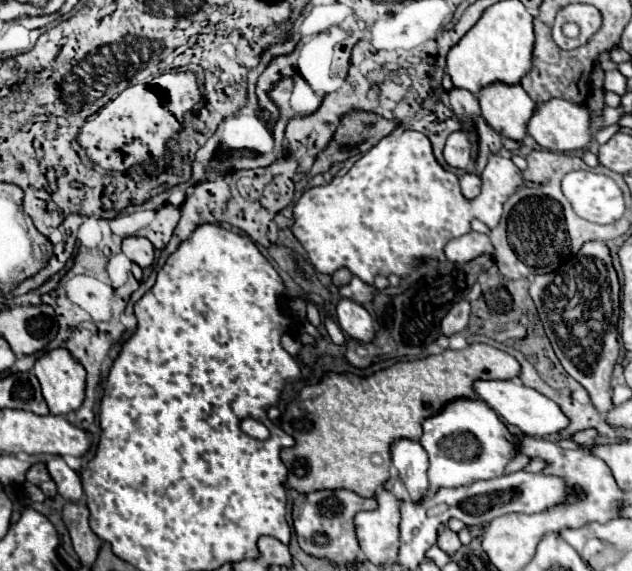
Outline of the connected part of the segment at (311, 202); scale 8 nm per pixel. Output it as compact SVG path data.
M404 129L400 133L382 137L366 155L362 155L352 165L346 175L336 175L328 185L304 191L294 205L294 225L298 225L294 237L298 237L298 241L302 243L312 267L318 273L332 275L334 271L346 267L354 277L362 279L368 285L374 283L376 275L388 277L394 273L404 279L430 259L444 263L446 243L470 233L472 219L480 219L490 229L494 229L500 221L506 199L522 185L530 187L534 183L526 183L522 171L512 163L510 157L492 155L482 173L482 193L474 201L468 201L460 193L458 177L442 169L434 159L428 137L424 133Z

